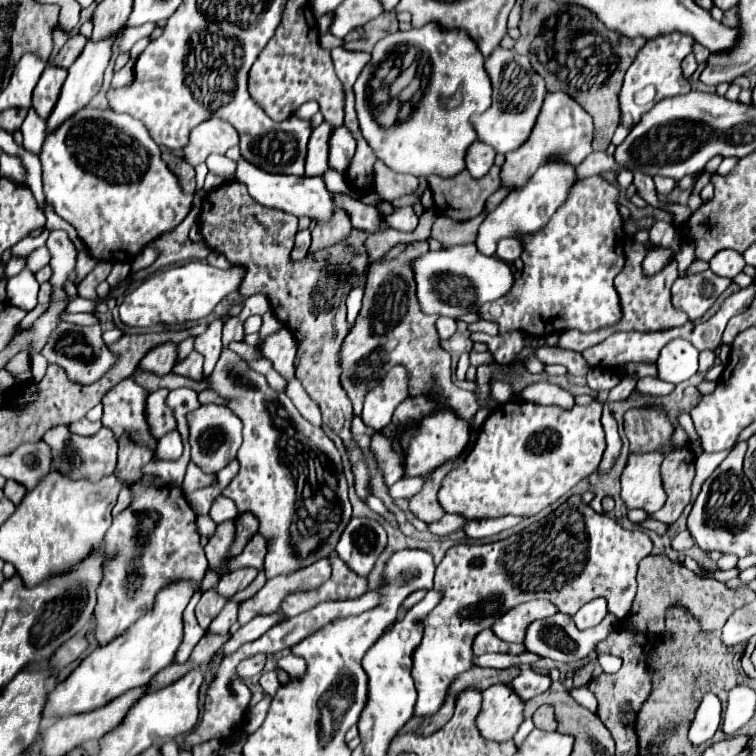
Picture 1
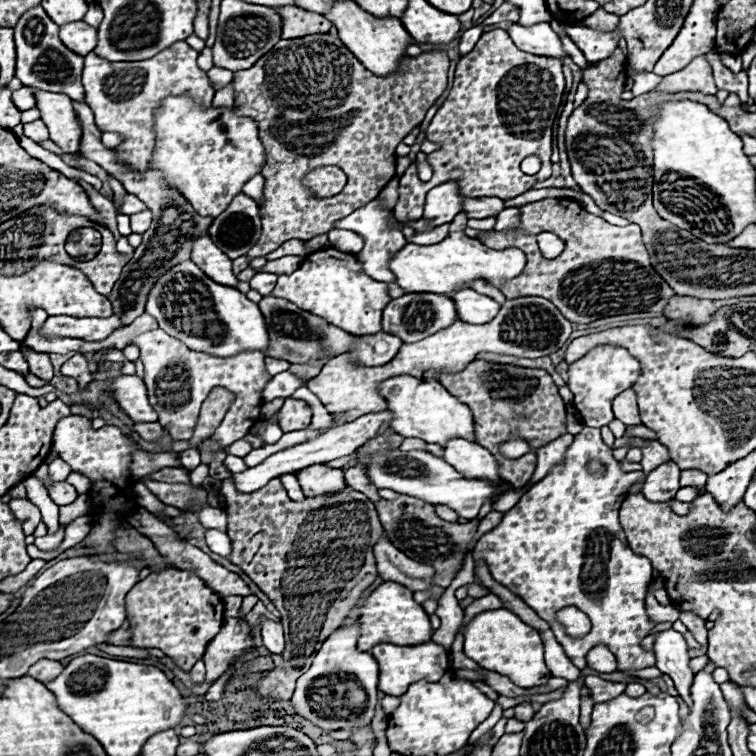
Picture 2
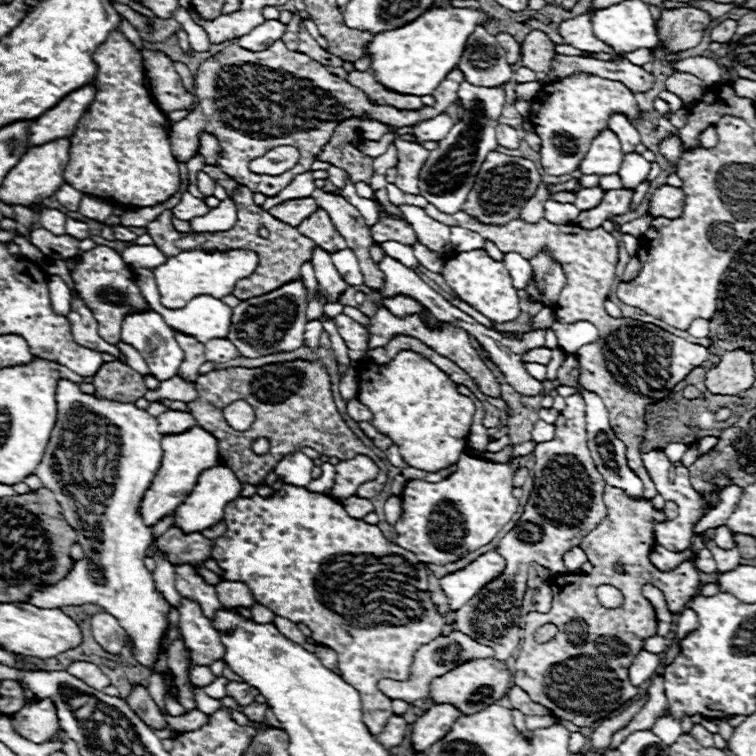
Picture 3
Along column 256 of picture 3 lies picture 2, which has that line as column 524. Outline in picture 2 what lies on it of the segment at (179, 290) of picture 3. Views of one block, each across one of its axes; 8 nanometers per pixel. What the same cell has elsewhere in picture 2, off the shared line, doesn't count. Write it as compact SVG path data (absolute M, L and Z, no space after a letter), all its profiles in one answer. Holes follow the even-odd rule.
M460 212L450 222L448 236L430 246L418 246L418 244L406 244L402 250L398 250L390 260L390 270L396 276L396 284L404 292L434 292L434 294L446 294L452 290L460 290L464 284L472 280L486 280L494 286L500 282L506 282L510 278L516 278L524 266L526 256L518 248L506 248L506 250L492 250L484 246L482 242L468 238L464 234L466 228L466 214Z

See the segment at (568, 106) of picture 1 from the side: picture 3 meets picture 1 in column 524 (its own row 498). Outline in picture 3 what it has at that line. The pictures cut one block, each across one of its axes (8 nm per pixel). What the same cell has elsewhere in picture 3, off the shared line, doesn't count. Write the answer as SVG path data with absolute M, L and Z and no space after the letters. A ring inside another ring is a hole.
M194 426L182 434L164 436L162 450L164 456L162 456L160 470L156 472L156 478L152 478L152 486L148 488L148 492L144 492L144 500L140 502L140 516L146 526L154 526L158 520L172 514L172 510L176 510L182 498L192 490L194 482L198 480L198 474L204 472L206 468L220 464L216 438L206 430L202 430L200 426Z

